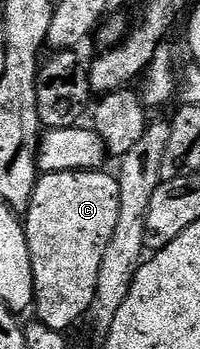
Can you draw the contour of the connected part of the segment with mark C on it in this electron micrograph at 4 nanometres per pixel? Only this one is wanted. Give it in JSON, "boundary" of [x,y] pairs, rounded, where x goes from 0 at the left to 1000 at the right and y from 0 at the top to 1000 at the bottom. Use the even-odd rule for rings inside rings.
{"boundary":[[[395,487],[200,499],[185,507],[160,570],[140,579],[120,670],[140,682],[170,779],[170,900],[195,923],[230,928],[230,940],[340,951],[395,911],[405,920],[435,903],[470,871],[510,731],[530,725],[530,699],[550,699],[550,676],[570,676],[570,650],[585,645],[590,527],[555,496],[540,501],[520,487]]]}

